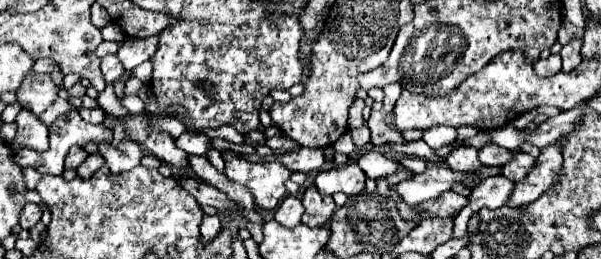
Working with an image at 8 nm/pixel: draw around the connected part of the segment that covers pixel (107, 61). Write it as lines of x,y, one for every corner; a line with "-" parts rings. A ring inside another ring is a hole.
109,54
101,60
101,72
103,72
105,82
115,82
125,72
125,68
123,68
123,64
119,62
119,58
115,54

